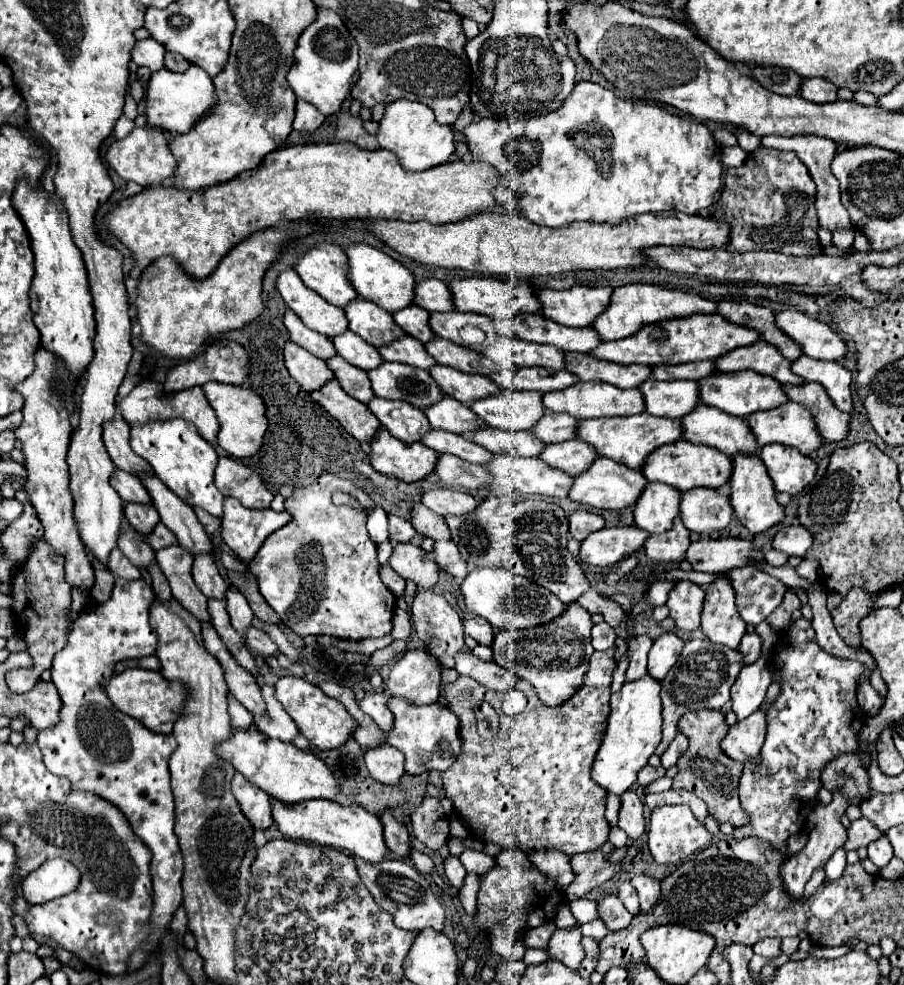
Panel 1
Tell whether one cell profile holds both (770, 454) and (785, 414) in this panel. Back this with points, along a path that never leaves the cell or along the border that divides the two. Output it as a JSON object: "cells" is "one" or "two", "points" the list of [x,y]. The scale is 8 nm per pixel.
{"cells":"two","points":[[759,448],[764,447],[764,445],[779,443],[780,445],[793,447],[804,455],[814,455]]}

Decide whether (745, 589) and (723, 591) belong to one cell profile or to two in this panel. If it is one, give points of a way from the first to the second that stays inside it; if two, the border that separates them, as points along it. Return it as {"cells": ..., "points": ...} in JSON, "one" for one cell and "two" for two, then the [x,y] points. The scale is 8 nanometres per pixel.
{"cells":"two","points":[[725,575],[729,577],[736,590],[736,605],[742,619],[747,624]]}

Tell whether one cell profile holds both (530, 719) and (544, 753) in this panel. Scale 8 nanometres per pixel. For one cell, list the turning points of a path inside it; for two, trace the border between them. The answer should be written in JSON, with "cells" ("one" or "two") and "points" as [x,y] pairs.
{"cells":"one","points":[[538,747]]}

